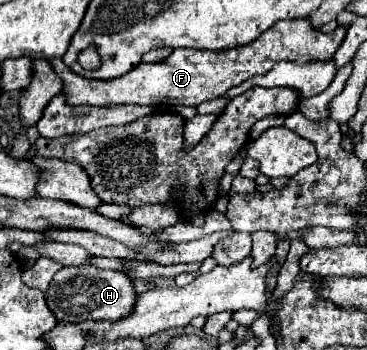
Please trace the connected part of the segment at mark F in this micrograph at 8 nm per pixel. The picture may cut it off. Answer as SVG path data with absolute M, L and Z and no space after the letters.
M306 18L296 20L280 20L272 28L268 28L260 38L254 42L232 48L232 50L188 50L178 48L166 60L154 64L138 64L132 72L112 78L112 80L88 80L72 70L60 60L50 60L52 68L64 82L64 94L68 104L90 104L90 106L108 106L108 104L138 104L138 106L198 106L204 100L214 100L222 96L232 86L242 84L244 80L266 74L272 66L280 60L294 60L294 62L310 62L310 60L330 60L340 46L346 30L338 26L334 32L324 34L314 30Z

